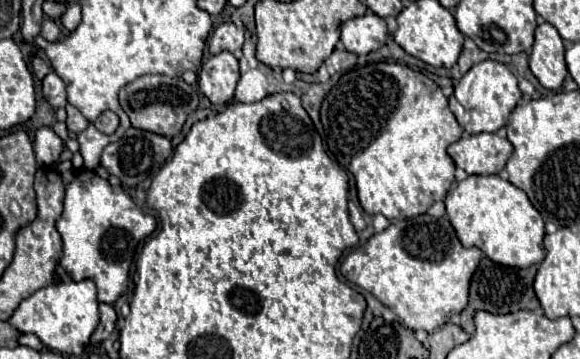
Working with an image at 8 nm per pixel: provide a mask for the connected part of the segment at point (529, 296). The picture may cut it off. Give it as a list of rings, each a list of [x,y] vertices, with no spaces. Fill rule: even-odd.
[[[482,257],[478,269],[474,271],[472,277],[472,285],[470,285],[470,303],[468,307],[460,313],[462,323],[460,327],[472,335],[474,329],[474,313],[484,309],[490,313],[512,313],[512,311],[520,311],[520,309],[528,309],[534,311],[540,307],[540,301],[532,289],[534,283],[534,275],[536,275],[536,267],[526,267],[526,269],[512,269],[512,267],[504,267],[498,265],[494,261],[490,261],[488,257]]]

